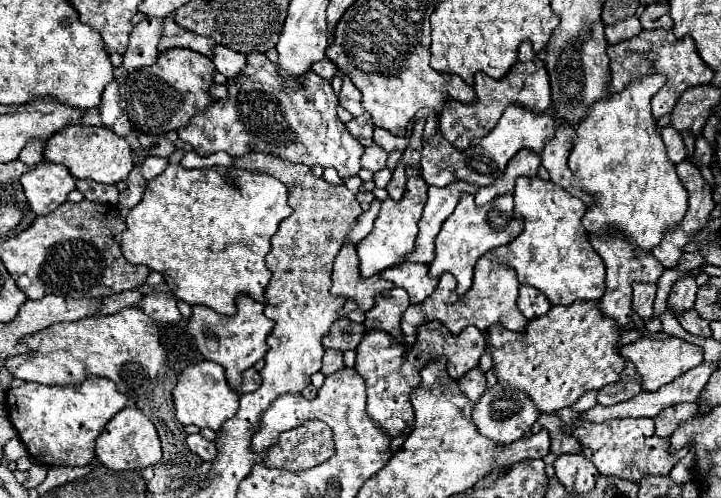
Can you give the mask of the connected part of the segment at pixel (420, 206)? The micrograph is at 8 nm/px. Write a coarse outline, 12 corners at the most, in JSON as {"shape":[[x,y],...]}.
{"shape":[[406,169],[400,201],[384,199],[356,245],[362,277],[398,265],[414,249],[428,185]]}

